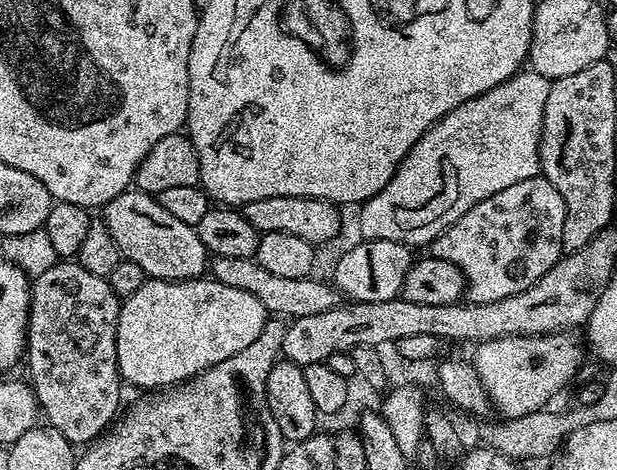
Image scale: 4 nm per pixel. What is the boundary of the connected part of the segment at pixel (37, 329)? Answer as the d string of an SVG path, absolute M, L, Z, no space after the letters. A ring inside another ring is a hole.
M60 260L33 279L30 290L29 322L26 326L26 350L24 353L25 364L28 364L28 380L38 400L39 407L44 418L50 422L49 427L68 438L72 446L89 445L98 438L114 421L121 409L120 396L124 384L119 374L118 359L116 358L116 326L119 324L119 310L121 308L120 298L115 294L110 286L109 279L103 276L91 274L74 260Z

